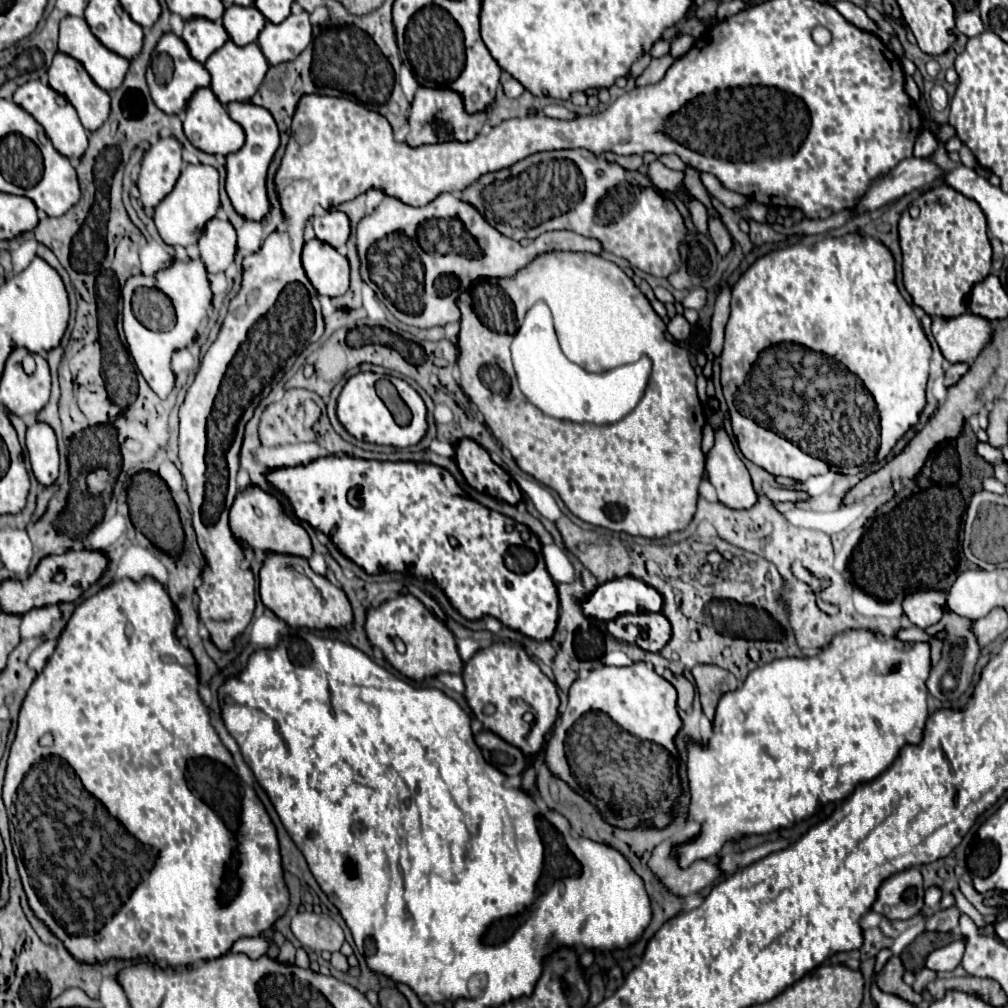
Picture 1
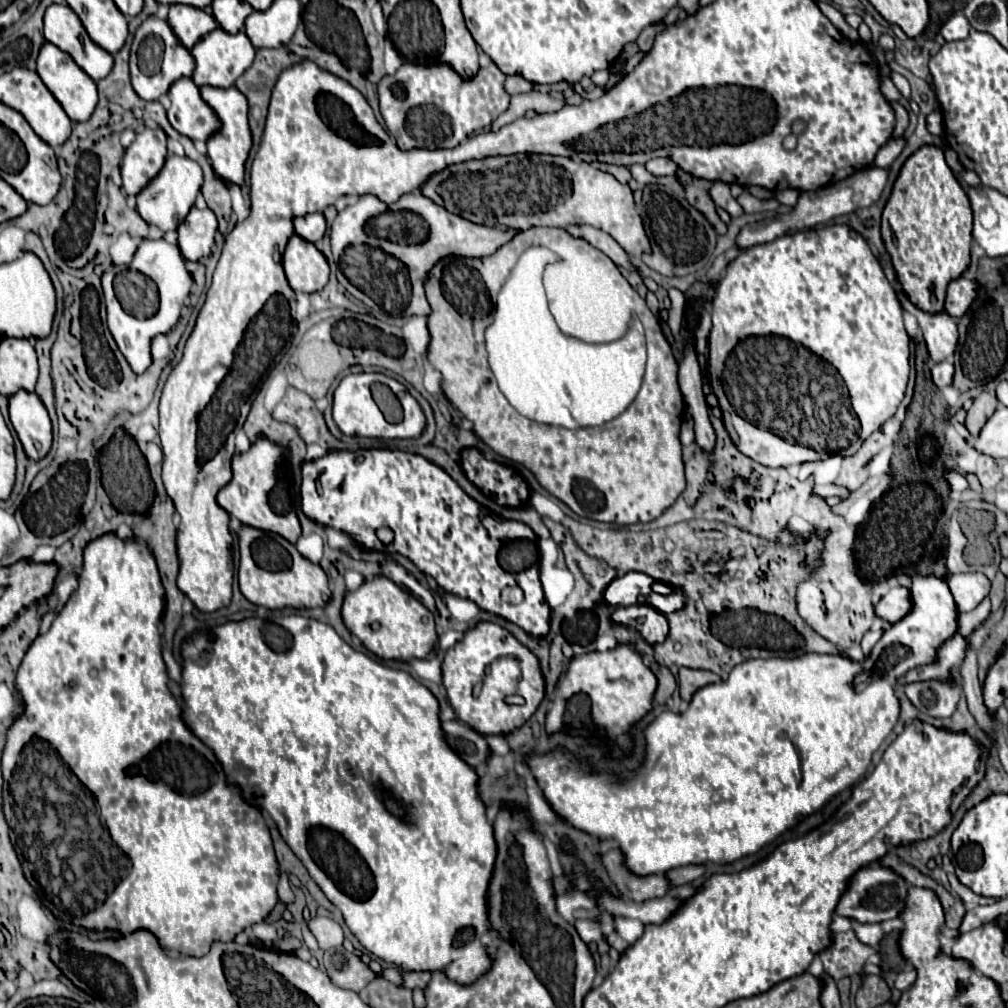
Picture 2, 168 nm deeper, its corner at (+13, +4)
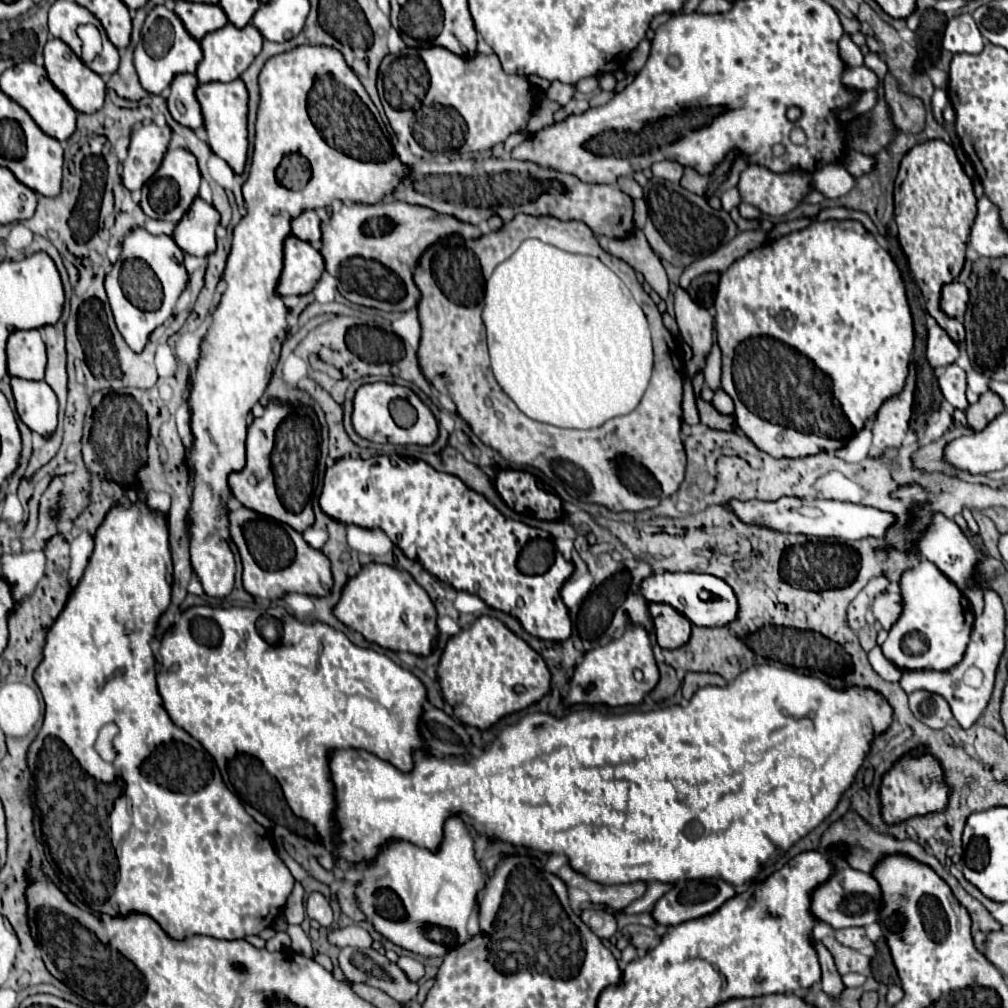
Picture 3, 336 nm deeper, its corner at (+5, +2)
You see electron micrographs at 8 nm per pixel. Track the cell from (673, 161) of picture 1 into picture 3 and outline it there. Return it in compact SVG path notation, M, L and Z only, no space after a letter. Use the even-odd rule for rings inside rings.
M655 162L655 166L651 166L651 170L653 170L653 176L671 180L671 182L679 182L683 176L683 166L679 166L677 162Z

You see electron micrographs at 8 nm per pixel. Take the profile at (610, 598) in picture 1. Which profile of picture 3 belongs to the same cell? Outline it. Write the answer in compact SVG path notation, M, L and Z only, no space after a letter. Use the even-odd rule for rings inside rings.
M695 572L651 574L639 584L639 594L647 602L669 604L671 608L681 612L687 620L691 620L695 626L725 626L731 620L735 620L735 612L737 612L737 600L735 600L733 590L723 580L719 580L719 578L711 576L711 574L695 574ZM699 590L711 592L713 598L707 600L707 602L699 600L699 596L697 596Z

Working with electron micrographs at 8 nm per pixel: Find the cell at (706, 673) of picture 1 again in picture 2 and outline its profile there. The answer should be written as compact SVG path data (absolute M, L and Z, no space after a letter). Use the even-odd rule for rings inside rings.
M681 668L681 670L679 670L679 692L681 692L681 698L683 698L685 702L689 702L695 690L699 690L701 686L719 682L719 680L721 680L719 676L715 676L713 672L707 672L707 670Z

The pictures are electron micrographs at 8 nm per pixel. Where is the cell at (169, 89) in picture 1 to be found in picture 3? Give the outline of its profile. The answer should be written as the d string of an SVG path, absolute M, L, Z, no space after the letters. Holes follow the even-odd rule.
M155 6L143 24L141 44L135 50L135 70L141 86L149 94L161 94L165 88L169 88L177 74L193 74L201 60L201 46L195 38L191 38L191 34L187 34L181 18L175 12L169 12L165 6Z

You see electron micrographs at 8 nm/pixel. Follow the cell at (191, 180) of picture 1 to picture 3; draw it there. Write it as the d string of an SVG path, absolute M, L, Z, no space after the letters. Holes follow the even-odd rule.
M169 147L165 158L163 158L163 162L161 162L161 166L159 166L159 170L145 184L149 188L149 194L147 194L147 200L141 200L141 208L151 218L167 220L167 222L177 224L179 218L183 218L183 214L189 210L191 202L197 198L197 194L199 194L199 182L201 182L201 174L199 174L195 156L189 150Z

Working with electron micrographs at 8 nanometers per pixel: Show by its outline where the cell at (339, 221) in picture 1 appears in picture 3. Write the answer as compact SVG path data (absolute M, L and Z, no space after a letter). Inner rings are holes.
M305 210L301 216L293 218L291 222L291 232L309 244L321 242L321 220L315 210Z

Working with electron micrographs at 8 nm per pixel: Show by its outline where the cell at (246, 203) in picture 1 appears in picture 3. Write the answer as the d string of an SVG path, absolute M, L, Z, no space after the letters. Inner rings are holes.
M237 78L235 82L209 82L209 84L199 84L197 88L197 100L201 104L203 110L203 118L205 118L205 128L207 128L207 144L209 148L223 158L235 174L243 174L245 172L245 164L247 164L247 148L249 148L249 140L247 140L247 88L243 86L243 80Z

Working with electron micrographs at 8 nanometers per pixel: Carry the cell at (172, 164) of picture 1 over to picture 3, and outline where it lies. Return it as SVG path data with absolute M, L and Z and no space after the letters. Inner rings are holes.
M147 124L137 128L131 134L129 154L123 162L123 184L125 188L141 190L141 186L155 174L155 170L161 166L165 152L169 148L171 140L171 128L169 126L155 126Z

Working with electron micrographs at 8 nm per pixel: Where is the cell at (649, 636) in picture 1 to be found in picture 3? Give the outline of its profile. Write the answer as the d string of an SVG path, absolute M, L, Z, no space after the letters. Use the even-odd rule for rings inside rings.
M649 604L657 642L661 648L679 648L691 636L691 622L667 604Z

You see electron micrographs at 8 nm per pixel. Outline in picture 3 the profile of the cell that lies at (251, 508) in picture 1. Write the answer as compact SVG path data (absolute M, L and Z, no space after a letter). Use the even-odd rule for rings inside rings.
M269 404L265 408L263 416L259 420L253 420L253 424L247 430L247 464L245 464L245 468L241 472L233 472L229 476L229 488L231 488L231 494L243 506L255 510L257 514L263 514L263 516L269 516L269 518L273 518L277 522L283 522L283 524L287 524L293 530L303 534L315 522L313 510L305 508L301 514L287 512L283 508L279 496L275 494L275 478L273 478L273 470L271 470L271 452L273 452L273 446L275 446L275 434L277 434L277 428L281 426L281 422L285 422L287 416L289 416L289 408L287 406Z

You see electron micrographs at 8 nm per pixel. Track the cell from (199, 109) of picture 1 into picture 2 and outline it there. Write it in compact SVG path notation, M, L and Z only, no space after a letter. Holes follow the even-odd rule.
M179 78L171 84L167 92L171 108L167 118L171 126L191 140L207 140L219 130L219 120L215 112L203 102L199 88L191 78Z

